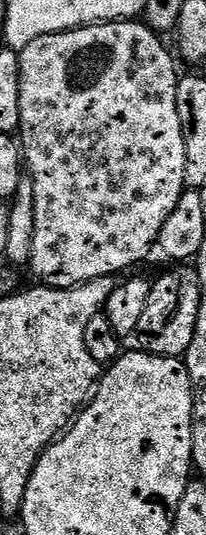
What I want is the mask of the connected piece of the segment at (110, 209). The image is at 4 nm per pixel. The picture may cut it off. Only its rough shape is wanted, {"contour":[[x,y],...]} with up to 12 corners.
{"contour":[[143,21],[19,52],[29,270],[118,276],[188,190]]}

